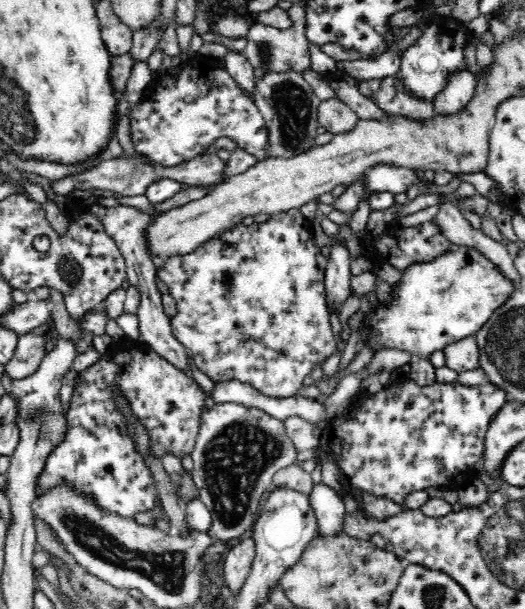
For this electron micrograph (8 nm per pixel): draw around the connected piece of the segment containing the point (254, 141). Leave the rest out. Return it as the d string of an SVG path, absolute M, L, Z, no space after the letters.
M212 60L207 67L201 69L194 69L193 65L183 63L182 71L175 76L160 72L150 81L142 100L130 113L131 138L135 151L147 156L155 164L175 167L207 152L207 148L213 143L239 147L254 155L257 160L269 158L269 133L262 113L255 105L254 95L245 94L237 86L237 82L226 71L226 65L222 60Z

